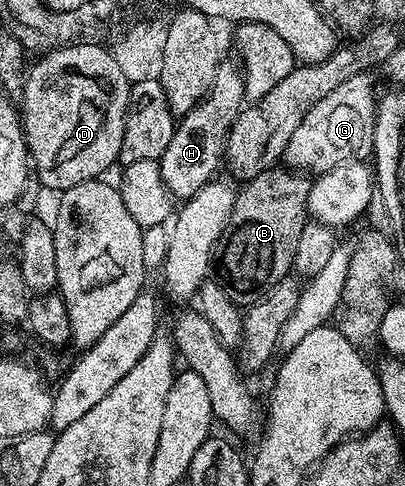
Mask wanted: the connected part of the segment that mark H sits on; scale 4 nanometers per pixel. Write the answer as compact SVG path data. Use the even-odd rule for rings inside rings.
M224 59L217 66L210 90L199 104L181 116L169 146L165 146L165 154L158 160L161 178L176 201L190 200L218 173L215 171L225 160L227 135L244 107L243 73L234 59Z

